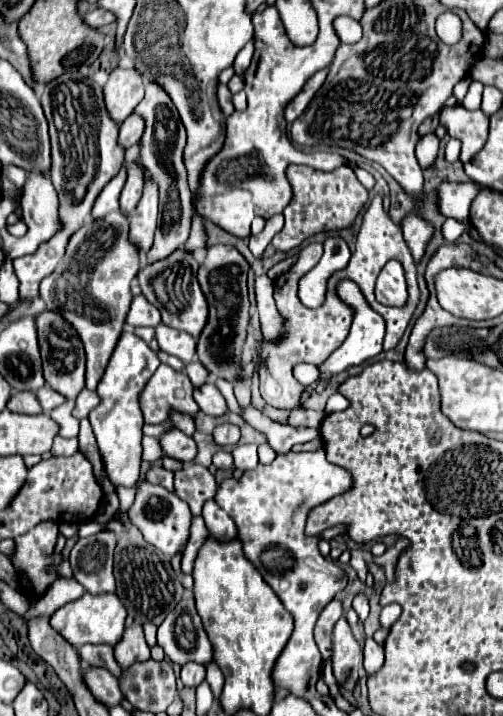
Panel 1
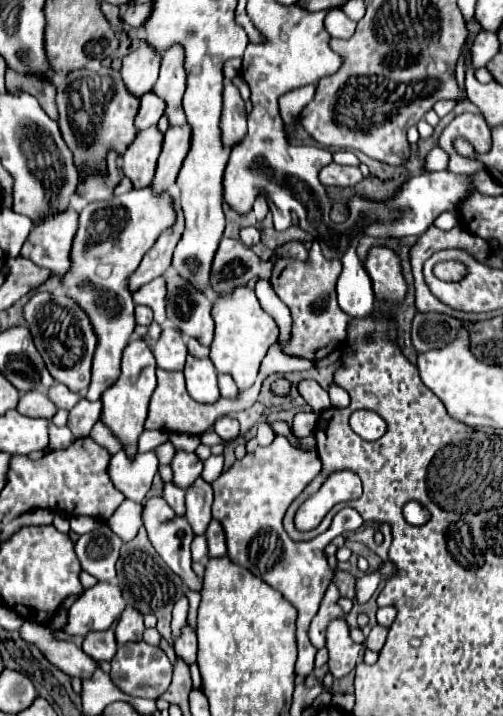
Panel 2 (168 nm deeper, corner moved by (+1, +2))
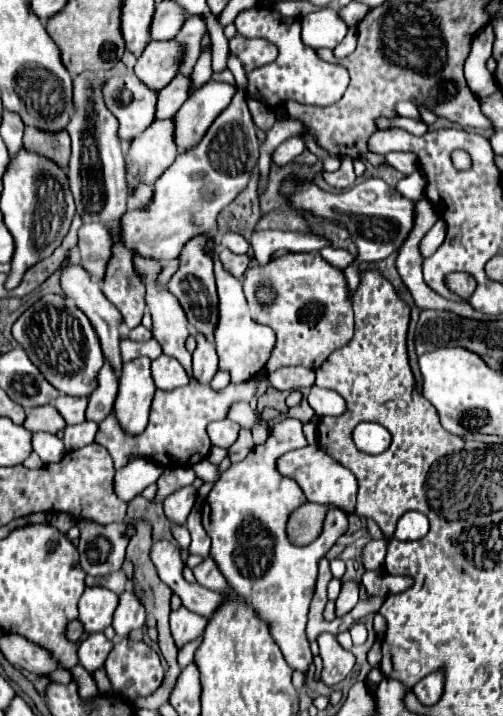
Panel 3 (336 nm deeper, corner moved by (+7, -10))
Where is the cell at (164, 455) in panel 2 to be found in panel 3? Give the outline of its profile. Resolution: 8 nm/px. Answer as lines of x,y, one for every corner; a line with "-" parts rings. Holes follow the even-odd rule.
164,468
162,476
156,482
158,492
152,502
164,502
176,490
180,490
184,486
192,486
194,480
196,480
196,476
194,476
192,468

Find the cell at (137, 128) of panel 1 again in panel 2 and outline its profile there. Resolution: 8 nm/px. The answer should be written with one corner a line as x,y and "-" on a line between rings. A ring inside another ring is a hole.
152,92
144,94
140,98
140,108
138,108
138,116
136,116
136,128
144,130
144,128
150,128
150,126
156,126
158,120
162,118
162,112
164,112
164,102
158,96
154,96

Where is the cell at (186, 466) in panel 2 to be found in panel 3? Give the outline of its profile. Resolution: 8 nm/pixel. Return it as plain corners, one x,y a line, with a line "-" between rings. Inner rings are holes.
180,488
164,500
164,514
170,524
186,524
186,518
196,502
196,488

